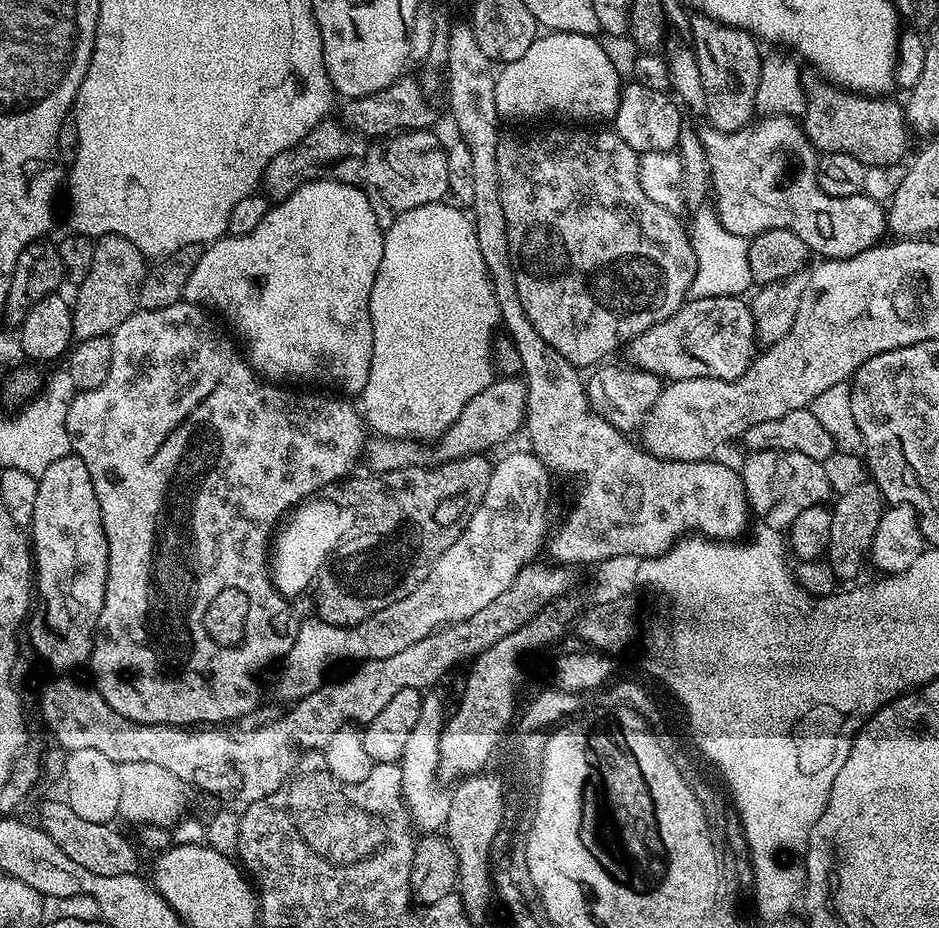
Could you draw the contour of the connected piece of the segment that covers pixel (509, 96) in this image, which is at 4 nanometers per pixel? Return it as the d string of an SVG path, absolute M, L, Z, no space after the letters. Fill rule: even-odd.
M573 32L537 35L526 46L526 54L496 72L496 115L508 120L531 116L569 116L572 122L611 121L618 110L622 79L614 61L596 36Z

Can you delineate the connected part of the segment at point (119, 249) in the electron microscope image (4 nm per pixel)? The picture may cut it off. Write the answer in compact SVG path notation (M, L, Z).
M101 236L94 243L94 262L90 262L90 274L75 289L76 300L72 304L72 338L79 342L86 338L108 336L116 331L130 314L137 311L142 290L142 278L148 273L149 261L140 253L138 246L121 236Z

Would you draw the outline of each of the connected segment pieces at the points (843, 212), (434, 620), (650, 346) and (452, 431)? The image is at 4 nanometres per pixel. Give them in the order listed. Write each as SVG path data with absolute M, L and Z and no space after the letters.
M783 114L761 115L759 118L753 119L752 123L747 124L746 127L739 128L737 132L723 132L711 126L704 126L700 128L700 137L702 138L702 146L706 146L706 158L712 163L710 196L713 201L716 199L714 201L716 216L722 222L722 226L726 226L726 230L730 230L730 234L738 234L745 238L751 238L762 234L766 230L794 230L794 234L798 234L798 238L802 238L802 242L806 242L809 253L816 255L817 252L817 257L826 260L845 260L851 256L857 256L866 250L876 247L877 244L885 239L889 226L886 208L881 201L863 194L851 196L850 198L834 198L830 194L826 194L818 186L818 178L816 177L818 153L816 147L808 141L808 136L804 132L803 127L792 116Z
M531 450L525 452L512 452L509 456L498 459L492 465L490 474L490 486L486 486L486 495L478 510L470 518L470 522L462 530L460 537L434 562L430 574L424 577L423 582L406 598L378 610L370 618L366 618L360 624L349 624L348 627L334 626L330 622L313 618L304 620L294 632L292 650L283 661L284 669L276 680L276 692L287 702L295 702L306 698L318 691L326 682L326 678L339 673L343 664L351 665L353 662L365 660L377 660L378 658L390 658L392 654L398 654L400 650L406 650L406 646L414 646L414 642L422 642L432 632L443 628L445 624L457 624L483 610L518 574L523 568L537 559L536 556L545 547L550 536L550 524L548 528L548 499L552 496L552 480L548 468L536 457Z
M738 296L689 299L670 318L628 341L627 359L665 381L690 378L737 380L758 355L756 323L747 299Z
M516 376L493 379L486 390L482 390L466 404L462 414L453 422L448 431L435 441L431 447L418 440L395 440L389 436L373 435L366 444L366 460L373 473L393 472L403 468L419 468L433 464L445 464L448 460L457 460L467 456L491 453L491 448L504 444L516 431L526 424L528 410L528 385Z

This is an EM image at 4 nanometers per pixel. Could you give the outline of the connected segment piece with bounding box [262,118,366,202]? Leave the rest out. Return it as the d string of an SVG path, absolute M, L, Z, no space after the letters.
M324 120L314 130L310 130L310 134L306 134L306 138L302 138L299 144L290 150L282 150L282 154L274 157L264 171L262 181L263 191L269 201L284 200L306 182L341 180L343 184L356 184L361 179L364 170L365 141L351 128L340 122L335 124L334 120Z

